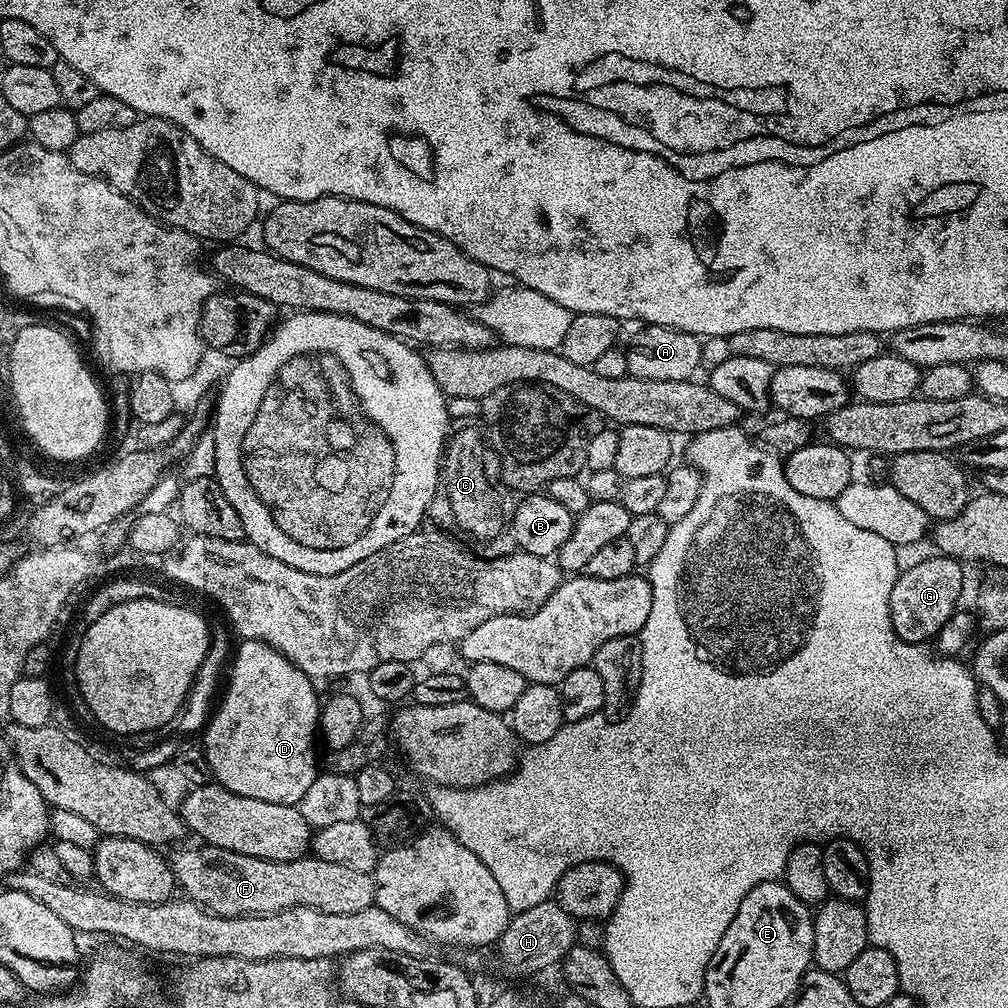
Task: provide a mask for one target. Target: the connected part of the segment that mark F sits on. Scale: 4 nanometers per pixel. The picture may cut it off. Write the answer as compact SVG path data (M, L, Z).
M201 843L199 847L177 847L177 852L170 856L172 872L179 891L215 916L261 916L296 907L328 914L356 914L375 905L375 877L368 872L313 856L278 862L231 852L217 844Z

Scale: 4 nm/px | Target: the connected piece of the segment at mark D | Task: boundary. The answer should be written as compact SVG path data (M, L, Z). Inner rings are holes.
M241 639L239 643L240 649L237 652L235 649L234 659L230 664L232 677L229 680L227 677L222 699L203 733L205 736L204 740L202 739L202 747L208 765L215 783L234 794L258 798L262 802L299 805L302 794L310 790L310 782L314 782L318 774L316 748L312 745L314 742L317 743L320 722L321 701L316 700L317 685L312 677L298 670L298 666L294 666L278 650L257 640Z

